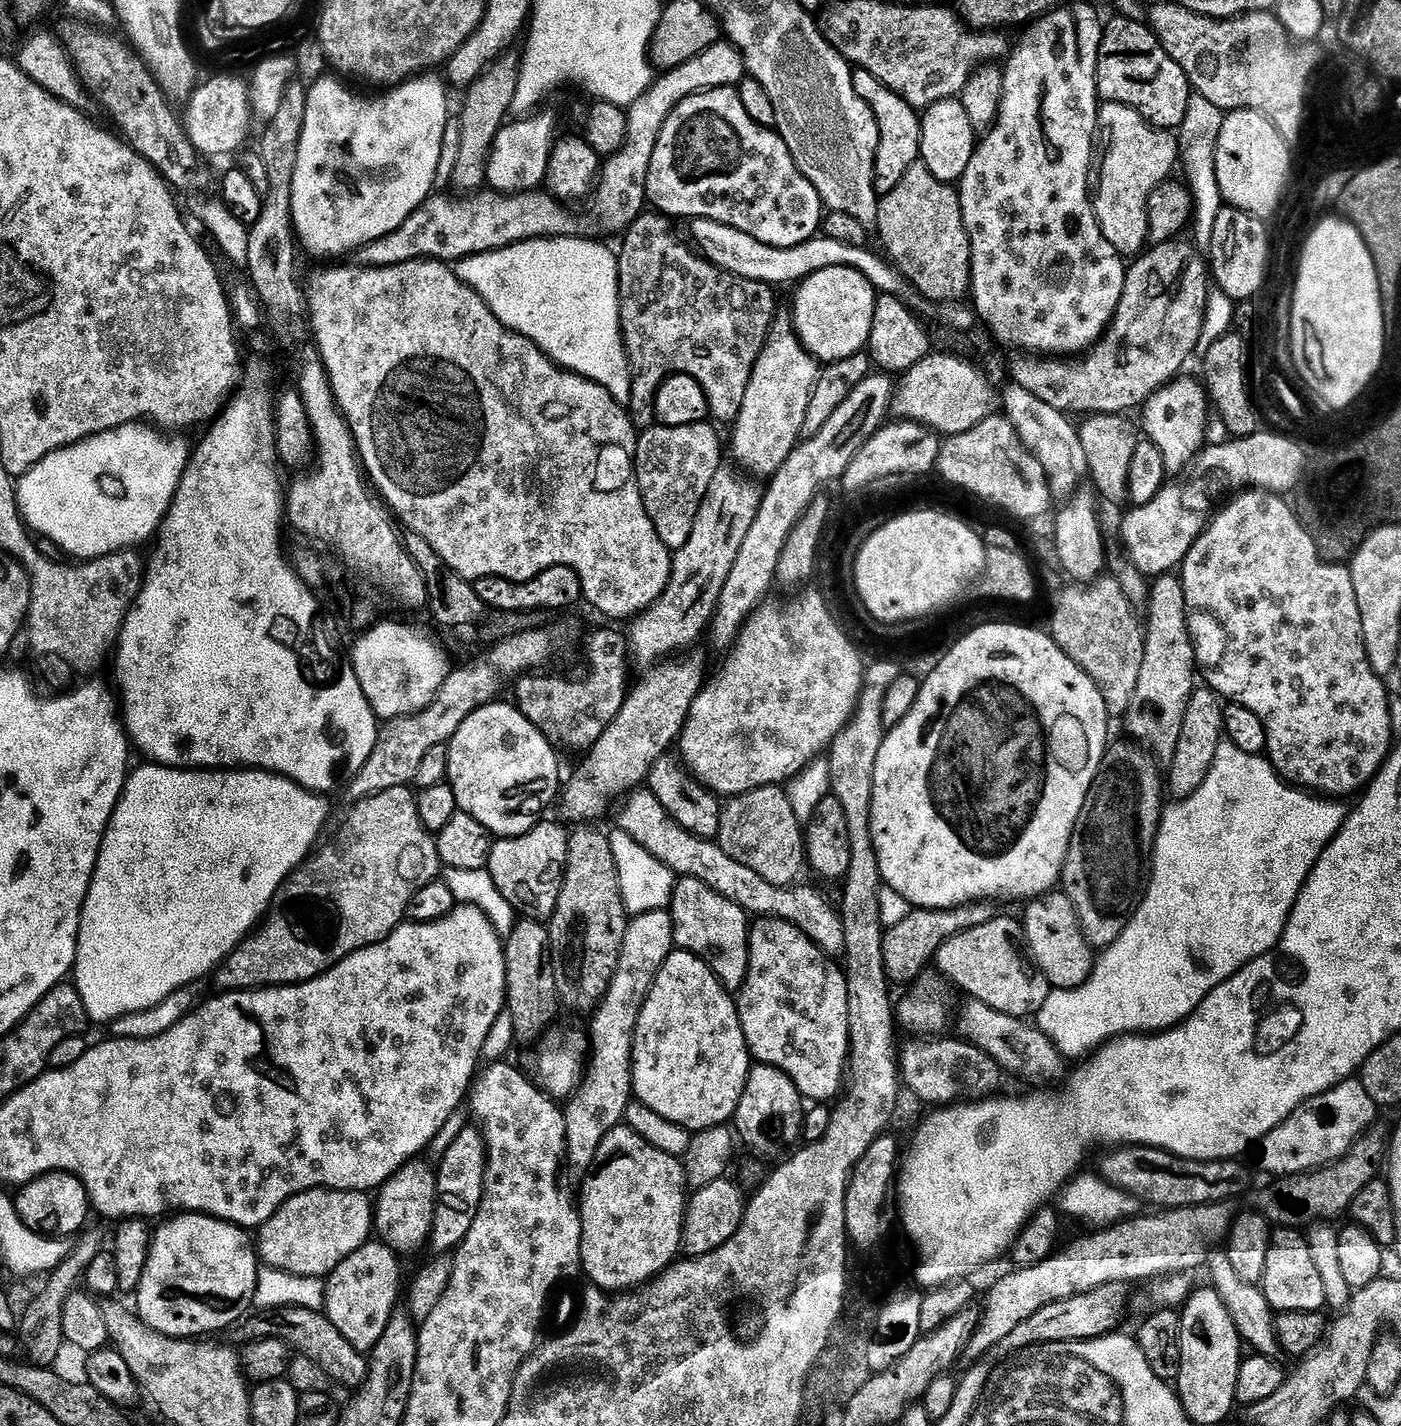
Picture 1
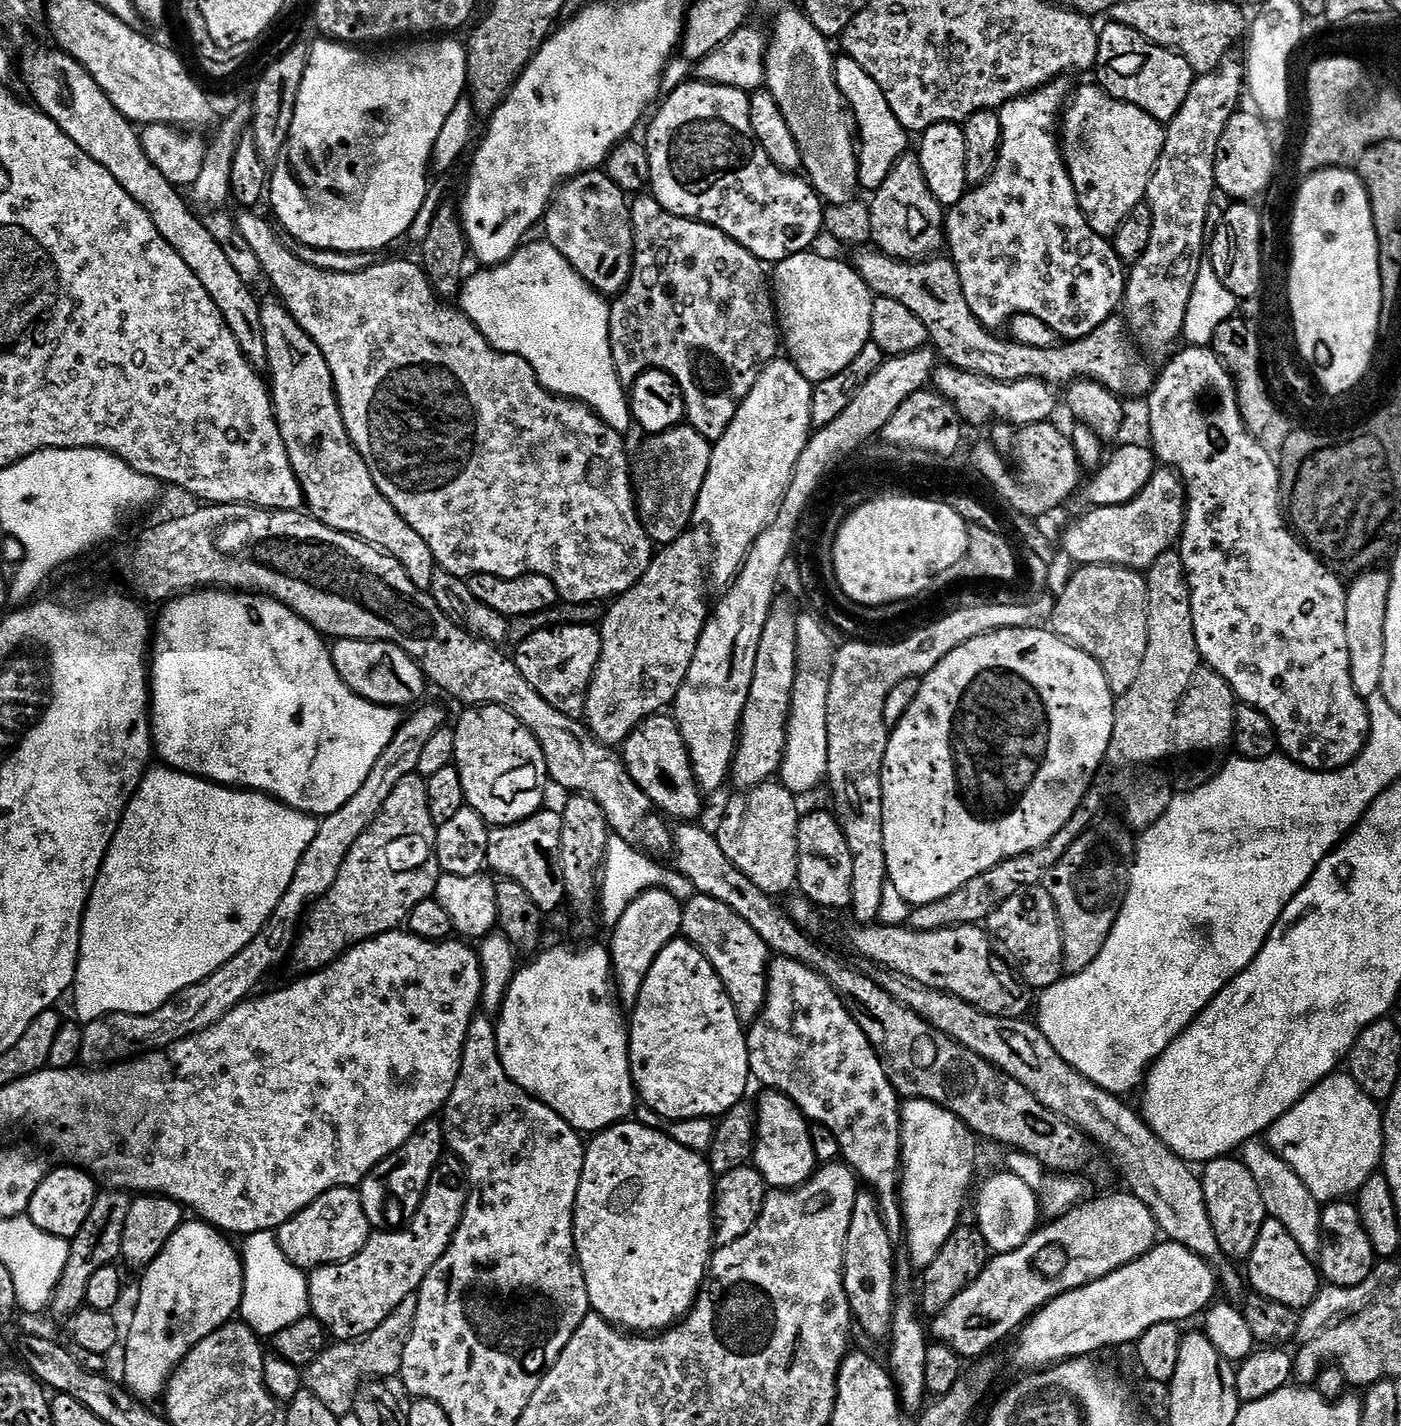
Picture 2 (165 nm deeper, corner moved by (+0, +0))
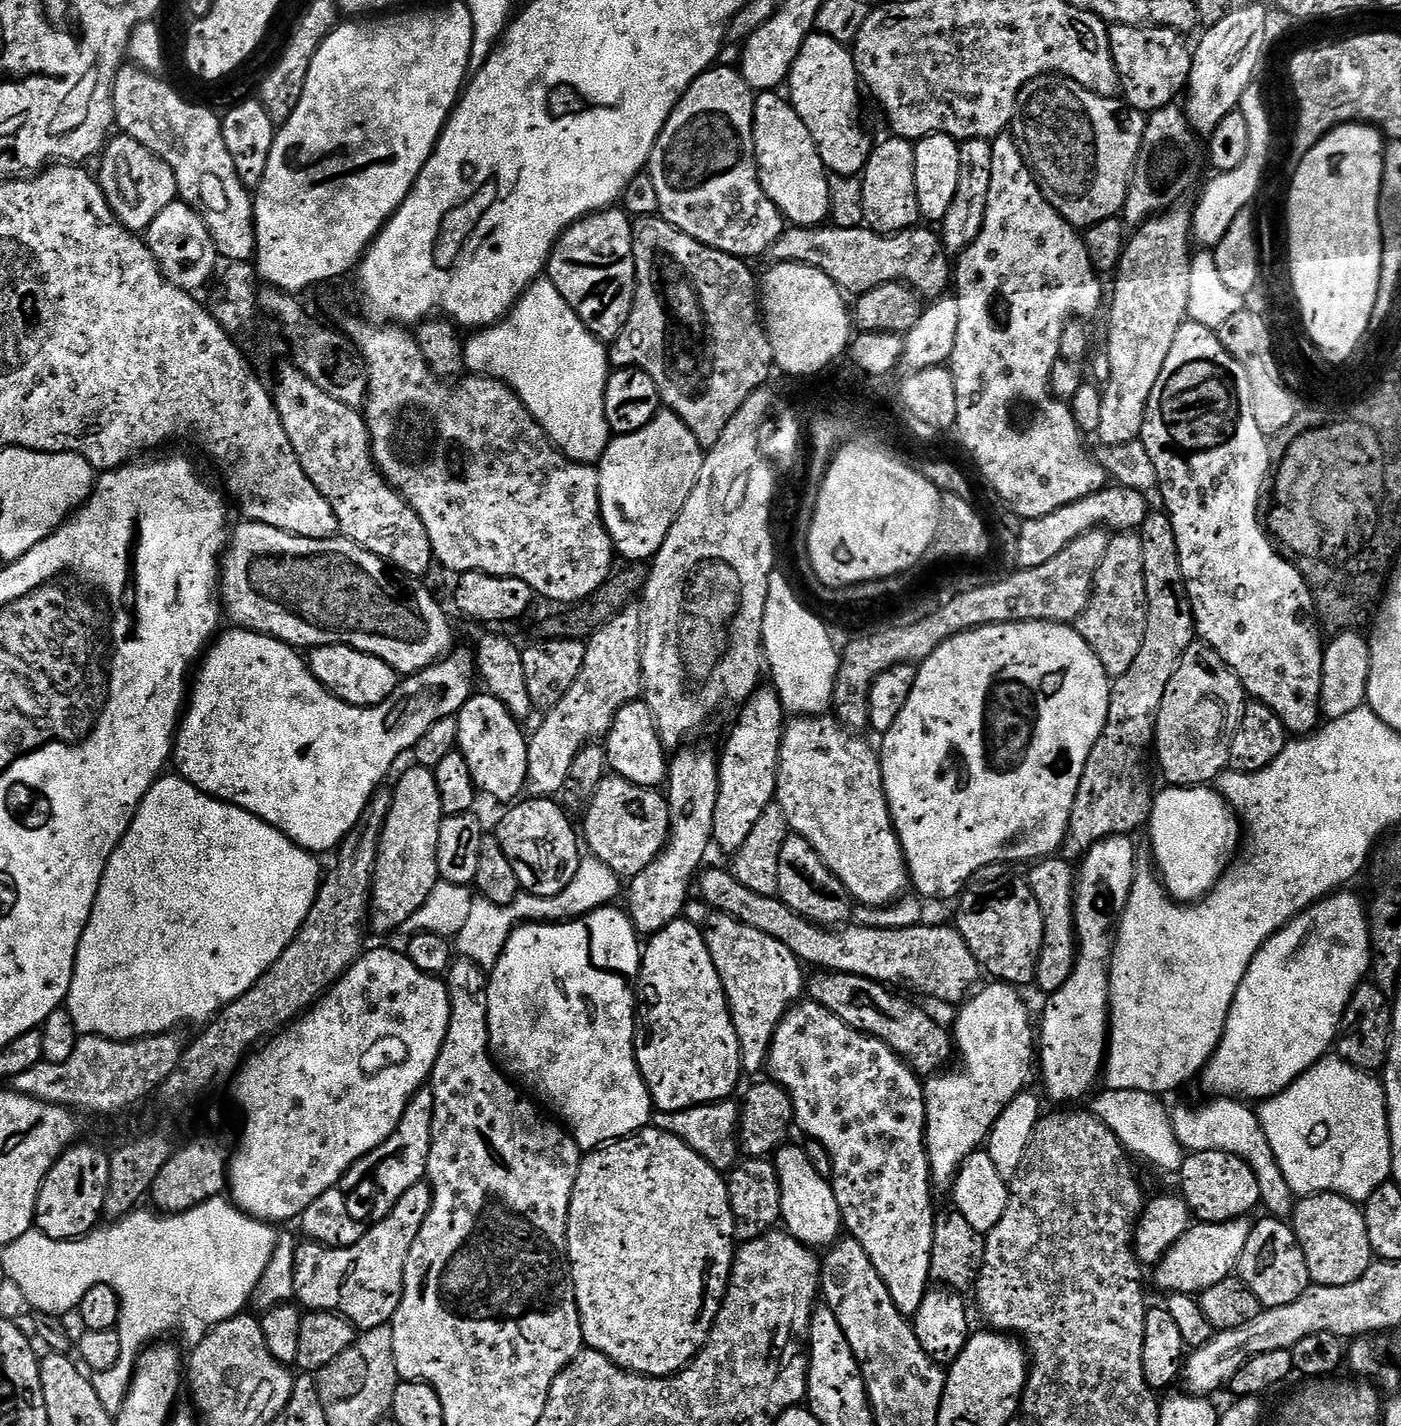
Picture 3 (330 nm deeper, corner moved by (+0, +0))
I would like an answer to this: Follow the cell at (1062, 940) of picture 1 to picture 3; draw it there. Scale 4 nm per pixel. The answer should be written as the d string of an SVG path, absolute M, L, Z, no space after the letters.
M1020 882L1017 888L1012 888L985 904L982 897L975 896L968 890L959 897L956 906L954 926L962 934L966 946L970 946L970 954L974 954L981 969L1006 984L1031 985L1036 979L1036 963L1042 950L1044 919L1027 883Z

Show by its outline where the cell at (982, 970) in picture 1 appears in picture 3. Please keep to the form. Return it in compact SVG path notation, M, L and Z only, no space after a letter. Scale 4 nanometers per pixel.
M727 867L707 868L699 873L698 888L700 884L700 896L712 907L711 911L734 918L754 930L762 930L762 934L770 934L770 938L778 938L786 950L800 959L801 965L813 964L816 970L828 974L845 972L866 976L869 980L879 980L885 986L909 984L924 996L933 996L953 1005L963 1001L981 983L981 966L974 954L970 954L970 946L966 946L955 926L939 928L936 924L921 922L913 928L886 930L852 922L833 930L799 916L780 901L779 895L767 896L746 890L746 886L742 886Z

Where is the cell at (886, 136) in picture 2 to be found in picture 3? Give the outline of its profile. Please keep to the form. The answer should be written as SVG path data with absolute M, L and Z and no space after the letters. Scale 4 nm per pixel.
M813 31L811 36L802 42L802 50L798 50L798 58L794 58L794 66L786 81L786 99L794 106L798 118L806 122L806 130L810 130L810 138L814 138L814 146L818 146L818 154L824 167L834 176L859 177L864 171L874 147L874 140L868 137L864 124L860 121L860 92L862 81L856 72L856 63L851 51L845 45L834 42L826 34Z

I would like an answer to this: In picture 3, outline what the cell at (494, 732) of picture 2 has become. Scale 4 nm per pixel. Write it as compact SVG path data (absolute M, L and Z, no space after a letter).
M473 694L458 714L458 751L464 756L475 787L496 800L512 802L521 795L528 781L528 740L513 716L487 694Z

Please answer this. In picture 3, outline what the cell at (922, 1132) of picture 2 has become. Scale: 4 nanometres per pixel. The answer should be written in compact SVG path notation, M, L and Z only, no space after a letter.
M992 982L992 985L990 985L989 988L984 988L984 989L983 988L984 987L981 987L979 991L977 991L975 994L969 995L967 999L965 999L963 1003L959 1005L959 1008L960 1007L961 1008L960 1008L960 1013L958 1013L956 1016L956 1032L954 1028L954 1048L955 1048L955 1051L958 1053L958 1060L960 1056L960 1065L958 1065L957 1068L953 1070L953 1072L948 1072L949 1070L944 1070L944 1071L941 1071L939 1074L933 1075L931 1078L925 1079L923 1081L924 1105L926 1106L926 1126L924 1127L924 1142L927 1146L928 1164L931 1166L932 1180L933 1180L933 1183L939 1189L940 1187L942 1188L945 1187L944 1189L947 1189L955 1181L955 1176L960 1171L961 1165L964 1164L965 1158L969 1157L970 1154L972 1154L973 1152L979 1151L979 1148L985 1143L985 1141L987 1141L989 1137L989 1132L992 1131L993 1124L995 1123L996 1119L999 1118L999 1116L1002 1114L1004 1108L1007 1107L1007 1105L1011 1102L1012 1099L1014 1099L1017 1095L1025 1091L1026 1086L1024 1086L1024 1083L1026 1083L1028 1080L1028 1067L1030 1067L1031 1064L1033 1067L1033 1064L1034 1064L1034 1020L1031 1020L1031 1018L1028 1017L1028 1008L1026 1005L1024 1005L1023 998L1020 997L1018 993L1016 993L1019 991L1017 991L1017 989L1013 987L1013 985L1006 984L1003 982Z

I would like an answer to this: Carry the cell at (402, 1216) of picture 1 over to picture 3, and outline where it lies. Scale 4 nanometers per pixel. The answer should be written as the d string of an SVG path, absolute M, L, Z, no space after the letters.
M431 1087L419 1088L410 1098L406 1110L402 1114L402 1122L370 1154L366 1154L340 1180L339 1189L345 1196L356 1200L365 1208L363 1219L368 1222L385 1220L394 1210L398 1198L410 1190L410 1186L421 1183L428 1174L428 1159L430 1158L430 1146L432 1145L432 1127L435 1122L436 1098Z

